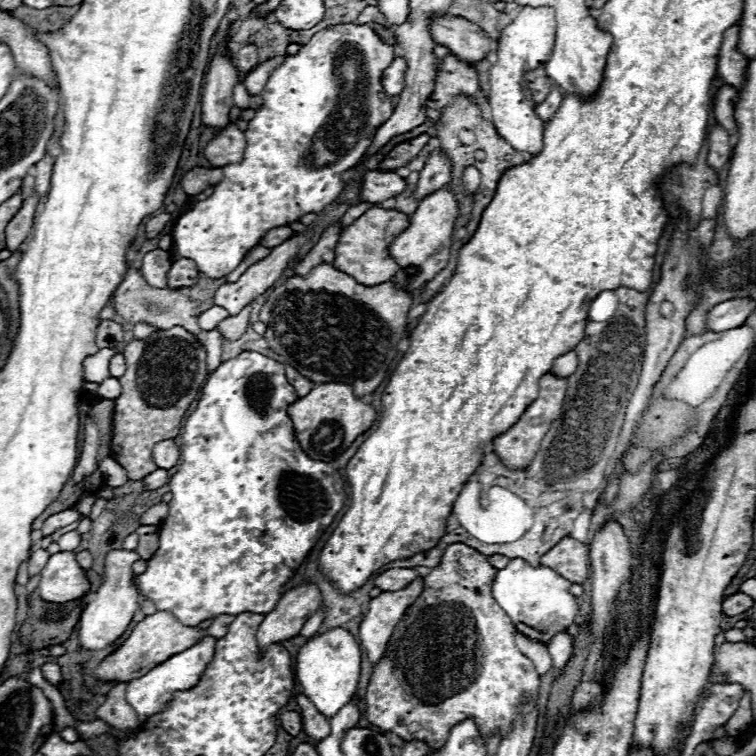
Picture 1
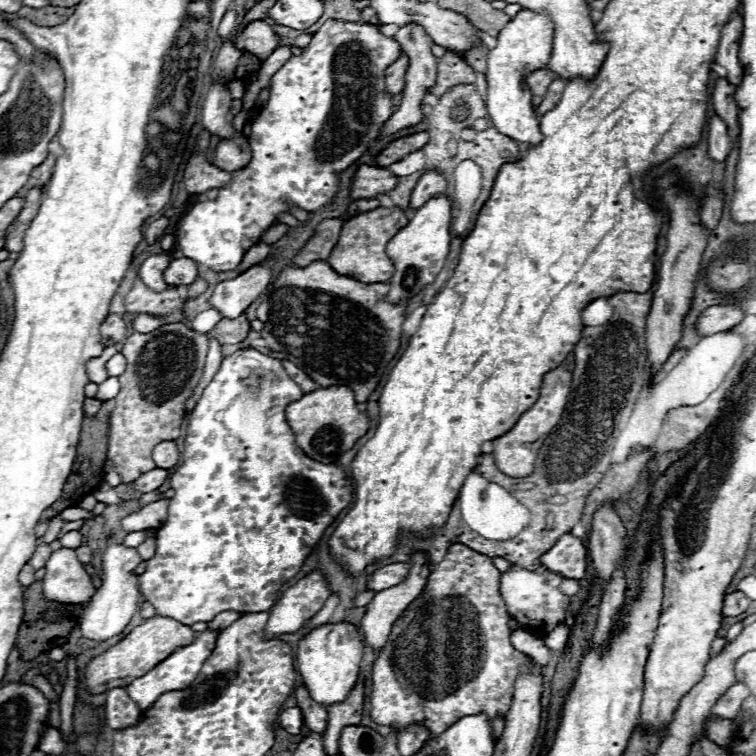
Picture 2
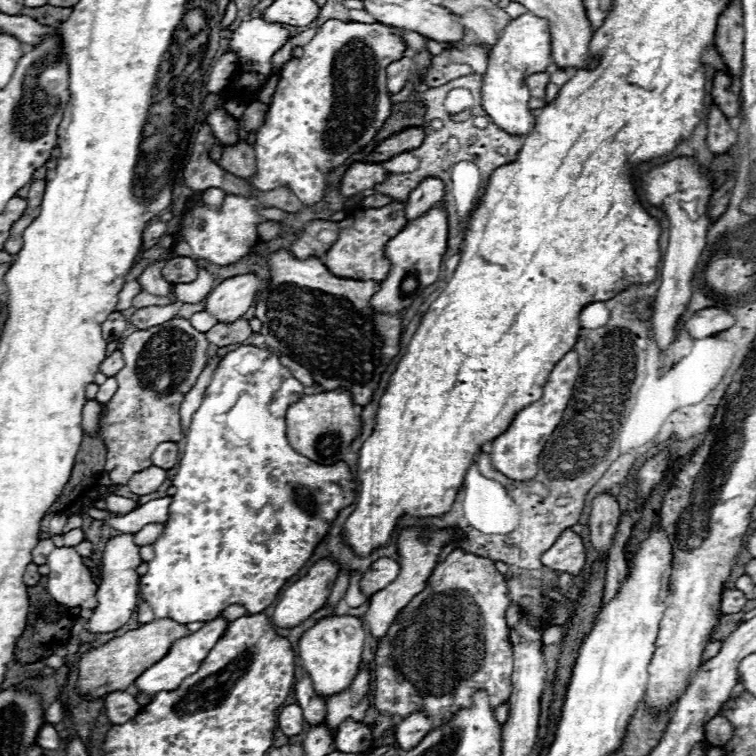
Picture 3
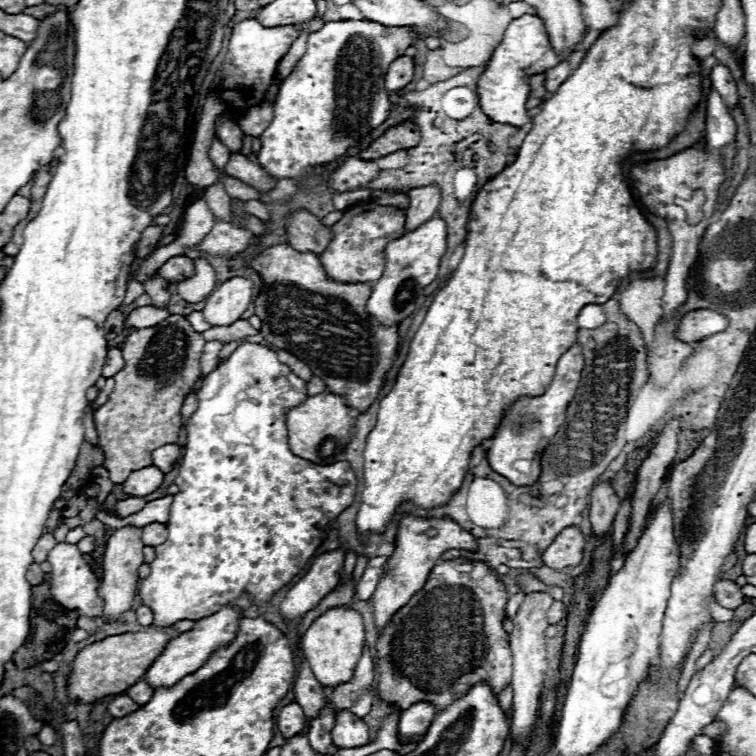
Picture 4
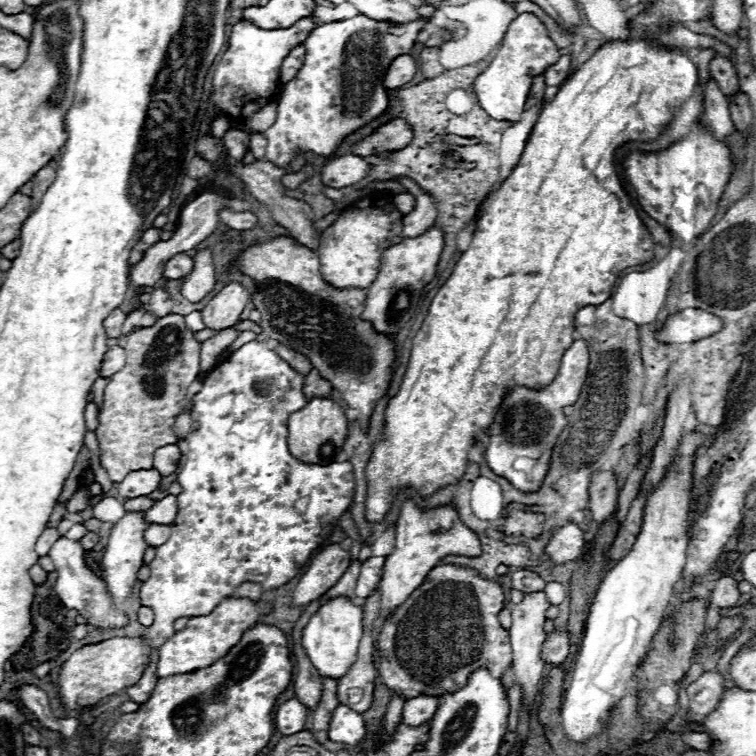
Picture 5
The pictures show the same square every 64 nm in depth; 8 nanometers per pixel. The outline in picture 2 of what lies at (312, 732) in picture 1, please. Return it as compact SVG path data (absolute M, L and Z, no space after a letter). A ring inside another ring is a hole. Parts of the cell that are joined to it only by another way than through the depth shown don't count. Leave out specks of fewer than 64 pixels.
M300 684L294 690L294 694L296 694L296 700L298 700L298 708L302 710L304 724L312 732L324 732L326 730L326 718L328 718L326 708L318 706L318 702L314 702L314 698L310 698L310 692L306 690L304 684Z

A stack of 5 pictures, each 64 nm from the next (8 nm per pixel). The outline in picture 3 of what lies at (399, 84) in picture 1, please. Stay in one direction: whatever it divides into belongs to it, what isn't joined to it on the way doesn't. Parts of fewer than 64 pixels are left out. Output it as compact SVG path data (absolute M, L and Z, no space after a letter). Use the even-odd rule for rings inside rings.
M400 58L396 62L392 62L388 68L386 68L386 76L388 76L388 92L396 94L400 92L408 78L410 78L410 68L412 68L412 58Z

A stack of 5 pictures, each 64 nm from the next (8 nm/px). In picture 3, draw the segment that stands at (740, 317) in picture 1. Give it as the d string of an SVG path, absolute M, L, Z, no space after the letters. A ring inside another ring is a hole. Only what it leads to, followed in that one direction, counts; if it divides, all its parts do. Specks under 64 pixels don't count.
M704 308L692 314L686 322L686 330L690 338L708 338L712 334L718 334L722 330L728 330L734 326L734 316L722 308Z

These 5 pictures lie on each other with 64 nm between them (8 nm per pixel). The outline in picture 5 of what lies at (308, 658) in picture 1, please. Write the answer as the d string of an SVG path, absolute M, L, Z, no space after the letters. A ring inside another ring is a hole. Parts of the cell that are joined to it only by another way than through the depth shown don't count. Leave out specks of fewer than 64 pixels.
M338 596L324 602L318 608L318 612L308 620L302 632L302 646L322 678L326 676L342 678L356 660L360 638L362 638L362 608L352 604L350 598Z

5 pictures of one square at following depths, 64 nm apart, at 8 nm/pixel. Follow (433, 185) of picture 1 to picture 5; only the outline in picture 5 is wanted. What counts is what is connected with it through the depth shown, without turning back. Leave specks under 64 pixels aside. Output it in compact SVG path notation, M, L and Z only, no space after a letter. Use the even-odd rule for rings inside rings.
M400 178L398 180L416 200L416 208L404 216L404 228L402 228L402 238L416 238L422 236L426 230L436 220L436 204L430 194L424 194L418 184L414 184L410 178Z

